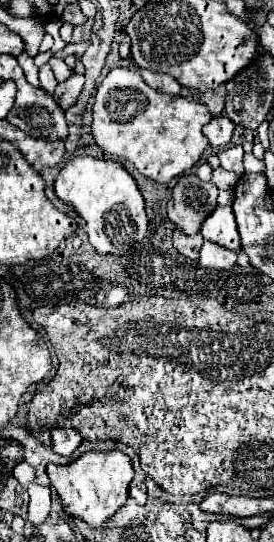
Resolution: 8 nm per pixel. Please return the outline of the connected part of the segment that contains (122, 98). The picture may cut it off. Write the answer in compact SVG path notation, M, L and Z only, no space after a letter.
M113 68L95 94L93 104L93 124L91 134L97 146L115 160L131 162L145 178L151 178L159 184L169 184L175 176L191 170L201 156L205 154L209 142L205 142L203 126L211 120L207 108L199 102L191 102L187 98L173 98L171 94L157 94L151 86L143 82L143 78L129 68Z

